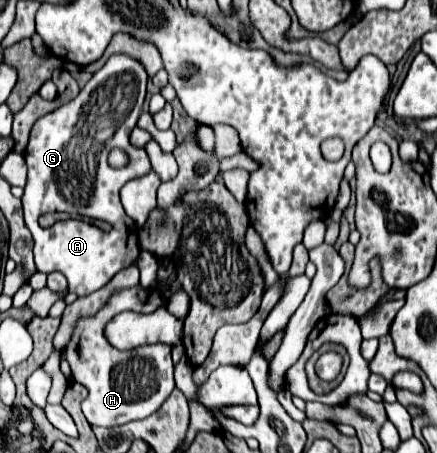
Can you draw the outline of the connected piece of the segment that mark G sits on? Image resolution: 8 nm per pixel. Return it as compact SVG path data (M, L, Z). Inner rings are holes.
M113 55L75 99L37 119L25 149L29 179L23 193L23 209L25 223L31 223L31 231L39 231L39 235L45 231L39 227L39 219L31 219L31 215L61 211L89 219L103 219L111 225L125 213L119 201L119 189L127 181L151 171L147 153L129 143L129 133L141 115L145 85L147 73L139 61L127 55ZM115 147L121 147L127 153L129 161L125 167L115 169L109 165L107 157Z

